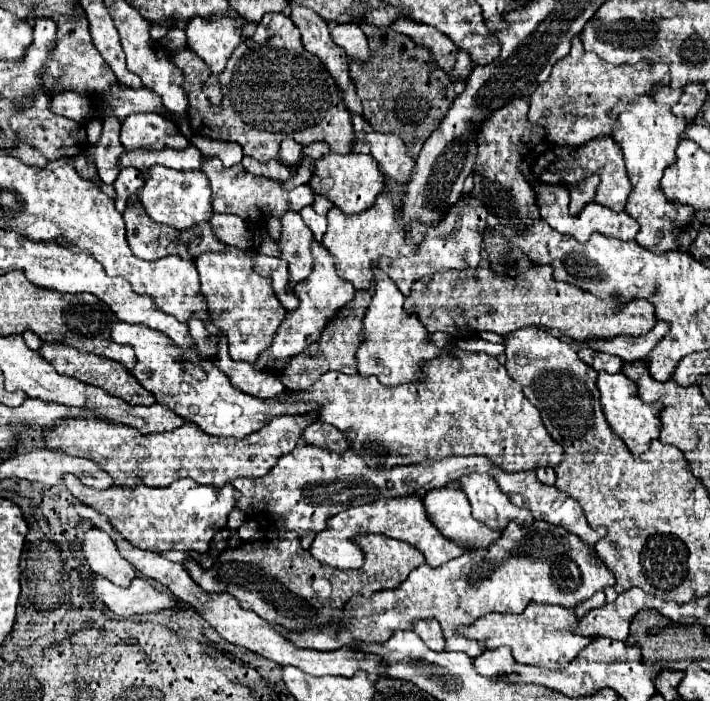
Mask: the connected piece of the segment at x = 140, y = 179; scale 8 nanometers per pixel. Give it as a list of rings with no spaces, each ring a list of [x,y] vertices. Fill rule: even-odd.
[[[124,167],[124,169],[120,169],[118,179],[114,181],[114,187],[116,187],[116,193],[118,193],[116,209],[120,211],[120,213],[126,211],[126,199],[128,199],[128,195],[136,193],[138,187],[142,187],[142,183],[144,183],[144,173],[142,173],[142,171],[140,171],[140,175],[138,175],[138,169],[134,169],[134,167]]]

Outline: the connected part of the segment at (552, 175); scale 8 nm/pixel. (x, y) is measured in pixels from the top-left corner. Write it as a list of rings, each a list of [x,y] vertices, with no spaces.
[[[610,137],[590,139],[582,147],[558,147],[558,145],[550,147],[548,151],[544,151],[542,155],[538,155],[534,159],[530,171],[538,181],[550,183],[550,185],[570,185],[570,183],[578,183],[578,179],[584,179],[586,175],[598,173],[600,185],[598,185],[594,201],[598,201],[598,203],[602,203],[614,211],[622,211],[626,207],[630,193],[632,193],[632,183],[626,175],[622,151],[614,143],[614,139],[610,139]]]

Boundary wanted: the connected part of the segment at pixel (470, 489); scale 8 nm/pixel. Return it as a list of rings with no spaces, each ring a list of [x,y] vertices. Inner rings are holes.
[[[462,475],[458,479],[458,485],[470,499],[474,519],[482,521],[488,527],[504,529],[514,519],[518,519],[520,523],[530,523],[534,519],[530,511],[514,507],[490,475]]]

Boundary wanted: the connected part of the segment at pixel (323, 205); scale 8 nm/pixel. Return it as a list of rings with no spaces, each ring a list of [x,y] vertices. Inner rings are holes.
[[[314,195],[314,203],[312,203],[312,207],[314,207],[314,211],[316,211],[318,215],[326,215],[326,213],[334,207],[334,203],[332,203],[330,199],[322,197],[322,195]]]

